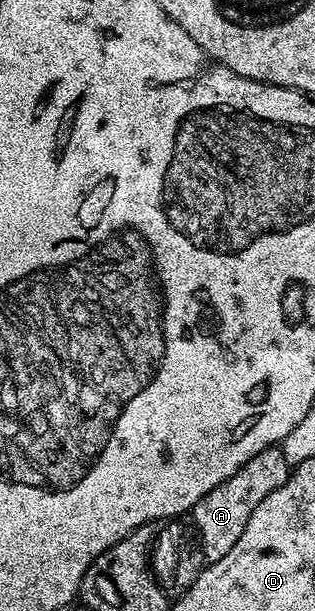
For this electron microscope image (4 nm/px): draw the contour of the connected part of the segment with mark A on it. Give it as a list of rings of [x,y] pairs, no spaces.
[[[280,446],[268,447],[255,453],[251,461],[247,461],[227,481],[215,485],[211,493],[207,493],[194,505],[191,512],[192,526],[201,541],[201,551],[209,563],[217,563],[219,557],[224,557],[233,548],[235,541],[247,529],[247,521],[251,521],[251,513],[267,497],[267,493],[275,493],[279,485],[289,479],[291,465],[287,457],[283,457]]]

